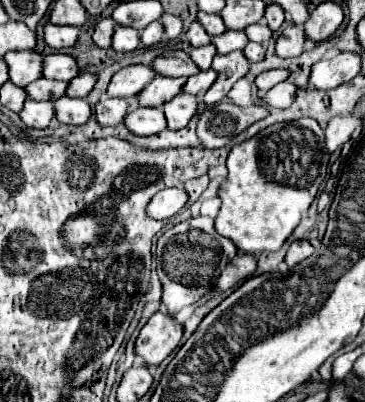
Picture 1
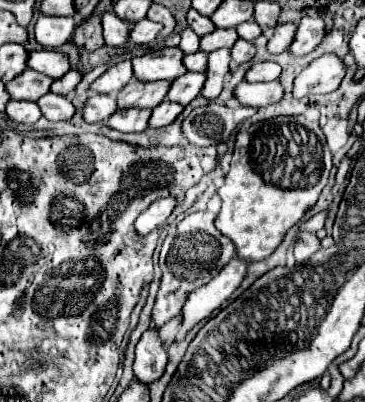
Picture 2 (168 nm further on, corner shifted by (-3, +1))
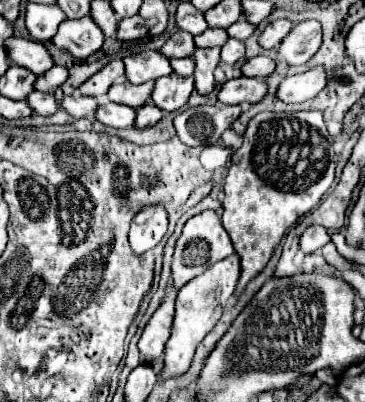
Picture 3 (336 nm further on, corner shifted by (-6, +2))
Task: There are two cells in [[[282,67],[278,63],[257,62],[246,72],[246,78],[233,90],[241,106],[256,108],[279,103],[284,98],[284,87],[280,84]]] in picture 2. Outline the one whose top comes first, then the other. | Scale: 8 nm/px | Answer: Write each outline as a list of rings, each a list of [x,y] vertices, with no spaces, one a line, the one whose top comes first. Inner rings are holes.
[[[265,61],[257,62],[246,72],[246,81],[250,83],[269,83],[279,81],[282,75],[282,67],[278,63]]]
[[[244,80],[233,90],[233,96],[240,101],[241,106],[261,108],[282,101],[284,87],[280,81],[250,83]]]

